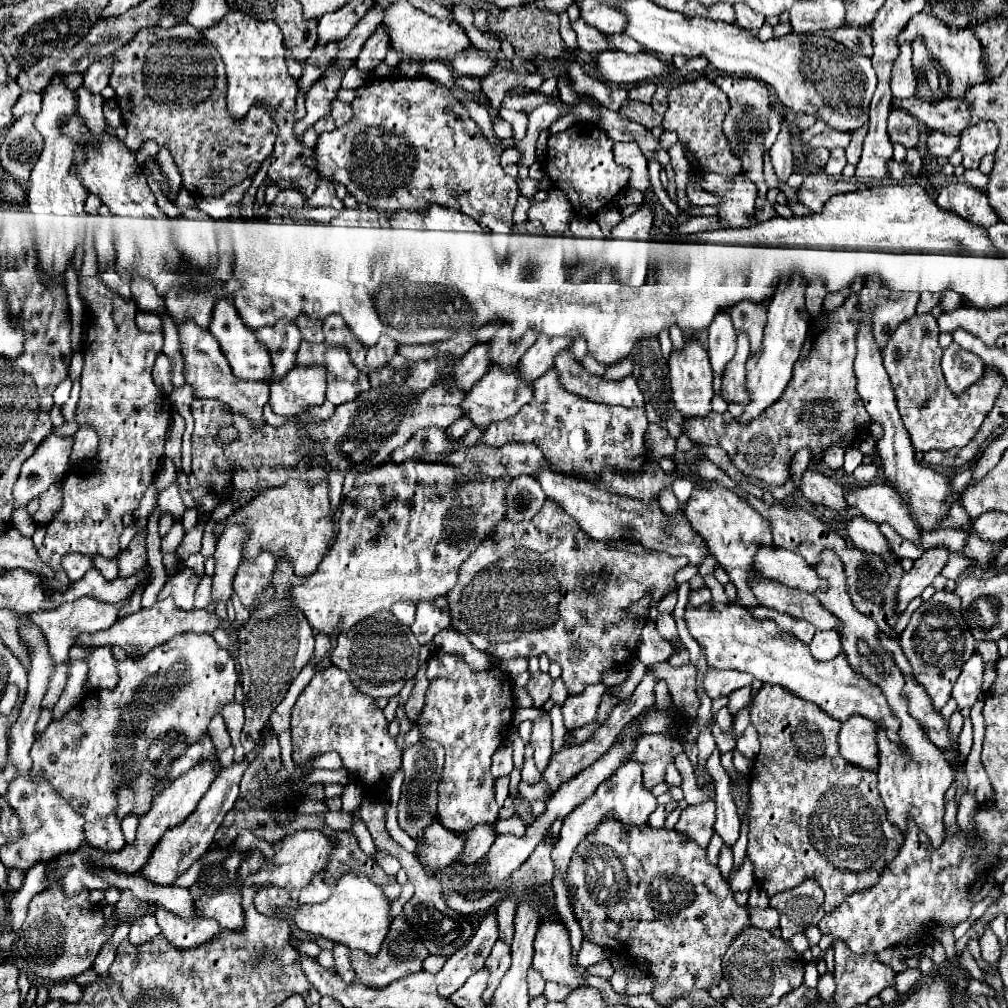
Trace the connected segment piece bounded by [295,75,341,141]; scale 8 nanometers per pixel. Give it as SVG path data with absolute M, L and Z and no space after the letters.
M331 75L327 83L313 83L313 87L307 93L307 115L305 119L295 123L295 137L297 141L303 141L303 133L315 125L319 119L327 117L331 113L331 103L337 99L337 91L341 85L341 75Z

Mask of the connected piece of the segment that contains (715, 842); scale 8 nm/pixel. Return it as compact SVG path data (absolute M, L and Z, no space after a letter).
M714 831L709 847L707 848L707 857L708 857L709 862L712 865L718 864L718 857L719 857L719 853L722 848L722 845L723 845L723 841L721 837L719 837L717 832Z

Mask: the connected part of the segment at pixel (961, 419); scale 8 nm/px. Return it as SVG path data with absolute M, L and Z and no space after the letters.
M915 315L897 327L887 347L883 349L883 365L891 377L897 409L905 429L911 435L913 447L921 453L931 449L947 451L953 447L965 447L977 435L983 419L995 405L999 387L1005 381L997 371L987 369L975 387L969 387L959 397L951 395L941 373L941 347L937 337L937 319L933 315Z

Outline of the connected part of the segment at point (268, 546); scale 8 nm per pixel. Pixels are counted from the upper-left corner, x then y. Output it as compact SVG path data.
M295 479L283 487L261 491L249 505L231 515L231 523L241 523L249 529L249 537L243 543L243 559L253 561L261 551L269 551L275 557L291 559L295 575L307 577L315 573L329 549L329 541L335 537L337 521L329 511L327 481L315 489L307 489L305 481Z

